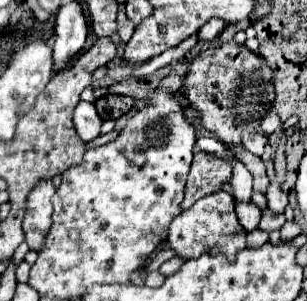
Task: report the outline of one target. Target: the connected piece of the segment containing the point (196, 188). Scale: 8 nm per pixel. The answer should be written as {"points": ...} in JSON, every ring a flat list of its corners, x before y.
{"points":[[194,149,194,161,188,175,186,197,184,197,182,209,192,207,204,195,218,191,220,185,230,179,230,173,232,173,230,163]]}

